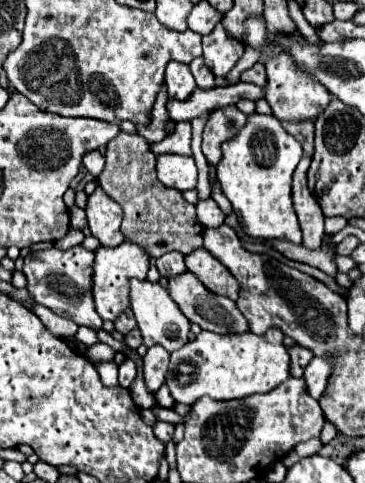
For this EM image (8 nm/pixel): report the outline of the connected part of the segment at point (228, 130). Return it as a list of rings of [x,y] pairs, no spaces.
[[[237,106],[213,110],[203,130],[203,154],[209,164],[221,160],[221,142],[233,138],[245,124],[247,116]]]

